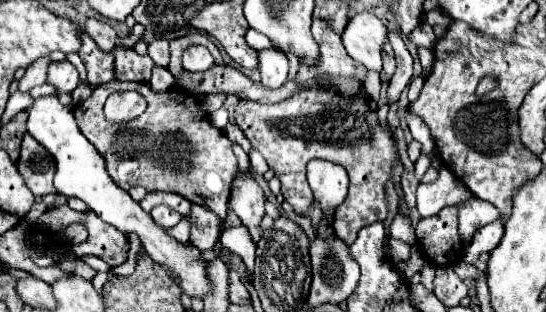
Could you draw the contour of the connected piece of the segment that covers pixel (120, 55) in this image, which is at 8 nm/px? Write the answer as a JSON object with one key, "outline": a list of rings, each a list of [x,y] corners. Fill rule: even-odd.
{"outline":[[[115,48],[115,70],[117,80],[133,80],[133,82],[149,82],[151,68],[155,62],[149,56],[139,56],[129,48]]]}

